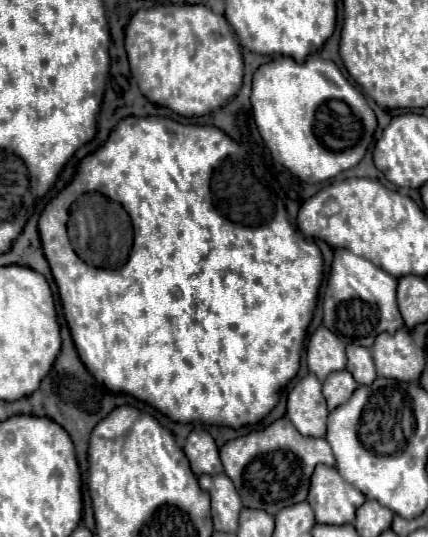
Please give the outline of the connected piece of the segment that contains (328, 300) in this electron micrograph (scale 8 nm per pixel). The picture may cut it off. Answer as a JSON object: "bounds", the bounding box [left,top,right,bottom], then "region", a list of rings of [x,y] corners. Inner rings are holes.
{"bounds":[323,249,403,347],"region":[[[335,249],[335,259],[323,297],[323,325],[329,327],[329,331],[333,331],[343,343],[371,347],[373,339],[381,331],[397,331],[397,327],[403,327],[395,301],[395,289],[397,279],[381,267],[347,249]]]}

